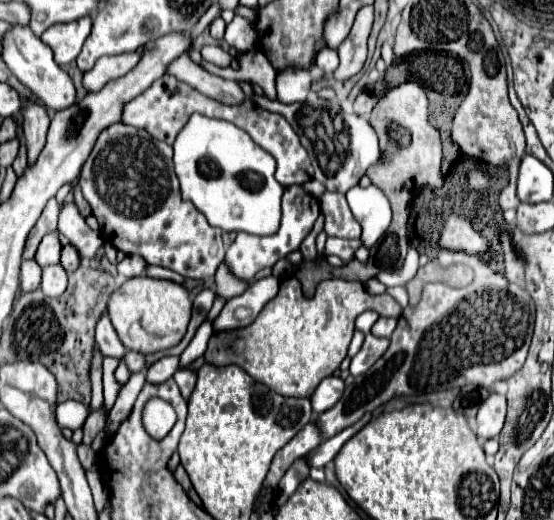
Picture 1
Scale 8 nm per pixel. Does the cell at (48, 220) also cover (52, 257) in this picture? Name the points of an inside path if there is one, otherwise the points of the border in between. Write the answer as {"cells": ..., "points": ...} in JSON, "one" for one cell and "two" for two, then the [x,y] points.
{"cells":"two","points":[[34,258],[34,255],[36,254],[37,248],[40,246],[42,239],[48,233],[57,232]]}

